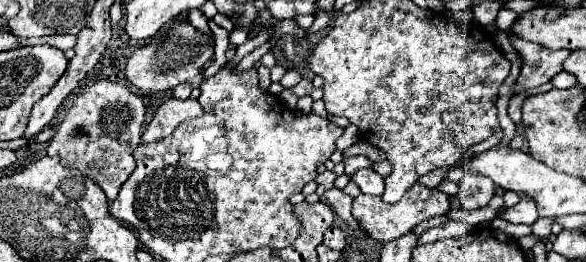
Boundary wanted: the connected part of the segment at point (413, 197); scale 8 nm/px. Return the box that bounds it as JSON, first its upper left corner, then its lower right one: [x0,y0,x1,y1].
[353,183,451,241]

